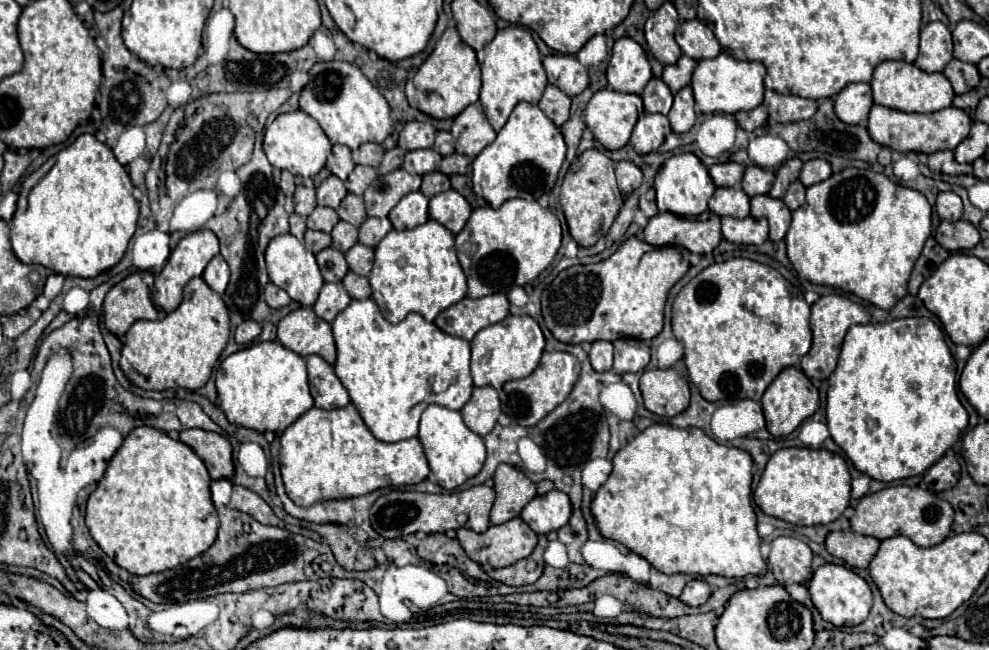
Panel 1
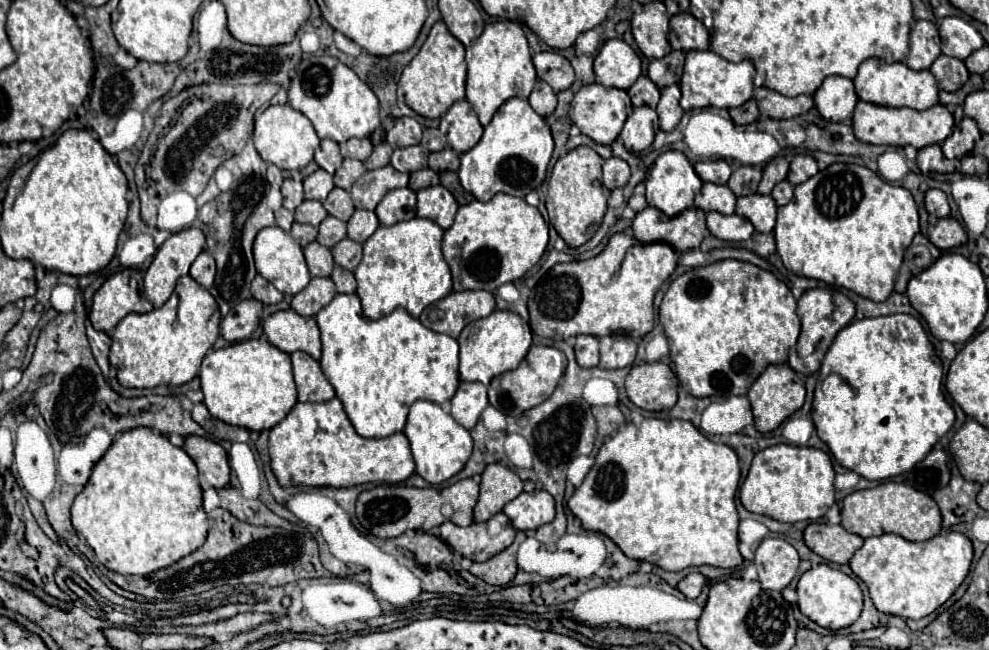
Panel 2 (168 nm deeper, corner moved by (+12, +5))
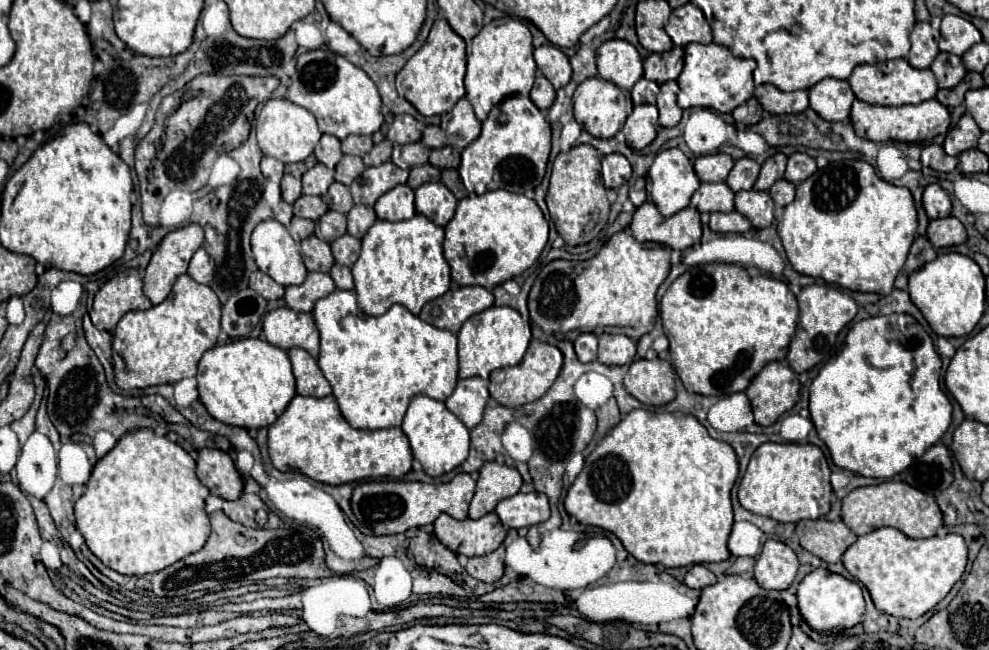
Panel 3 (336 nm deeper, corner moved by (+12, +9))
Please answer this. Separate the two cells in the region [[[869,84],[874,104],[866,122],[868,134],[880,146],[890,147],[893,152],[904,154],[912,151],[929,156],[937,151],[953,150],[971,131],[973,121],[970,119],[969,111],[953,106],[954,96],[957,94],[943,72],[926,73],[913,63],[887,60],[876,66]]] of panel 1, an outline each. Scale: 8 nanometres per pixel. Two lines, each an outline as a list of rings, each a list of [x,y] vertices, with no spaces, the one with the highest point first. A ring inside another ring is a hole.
[[[887,60],[876,66],[869,84],[874,104],[904,113],[930,113],[953,105],[954,89],[943,72],[926,73],[917,65],[902,60]]]
[[[873,104],[866,122],[868,134],[880,146],[890,147],[893,152],[901,154],[912,151],[925,153],[928,156],[937,151],[955,149],[969,135],[972,125],[969,111],[953,105],[930,113],[904,113]]]

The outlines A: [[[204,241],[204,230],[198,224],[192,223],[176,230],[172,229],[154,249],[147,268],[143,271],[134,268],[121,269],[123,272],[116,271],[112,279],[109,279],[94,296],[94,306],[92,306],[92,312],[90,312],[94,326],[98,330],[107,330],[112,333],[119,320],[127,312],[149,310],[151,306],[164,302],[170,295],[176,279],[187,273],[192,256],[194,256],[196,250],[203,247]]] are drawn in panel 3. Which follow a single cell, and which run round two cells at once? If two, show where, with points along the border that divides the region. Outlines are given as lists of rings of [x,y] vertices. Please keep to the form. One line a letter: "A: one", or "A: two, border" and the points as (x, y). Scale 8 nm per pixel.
A: two, border (142, 271), (141, 290), (153, 304)

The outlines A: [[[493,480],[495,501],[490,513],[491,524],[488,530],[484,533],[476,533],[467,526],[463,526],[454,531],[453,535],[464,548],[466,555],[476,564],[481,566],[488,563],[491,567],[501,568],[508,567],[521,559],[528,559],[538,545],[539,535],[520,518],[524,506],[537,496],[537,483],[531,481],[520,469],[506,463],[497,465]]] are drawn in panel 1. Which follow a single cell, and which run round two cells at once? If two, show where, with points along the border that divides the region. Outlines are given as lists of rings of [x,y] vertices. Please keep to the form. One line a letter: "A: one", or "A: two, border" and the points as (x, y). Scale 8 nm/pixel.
A: two, border (519, 517), (510, 518), (500, 524), (491, 524)

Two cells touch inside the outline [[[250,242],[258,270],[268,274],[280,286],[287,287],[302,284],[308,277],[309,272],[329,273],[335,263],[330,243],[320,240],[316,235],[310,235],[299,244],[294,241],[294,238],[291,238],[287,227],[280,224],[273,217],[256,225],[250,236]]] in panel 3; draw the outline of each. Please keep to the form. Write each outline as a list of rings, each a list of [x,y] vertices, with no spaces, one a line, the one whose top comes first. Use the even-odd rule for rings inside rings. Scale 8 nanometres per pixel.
[[[275,218],[264,220],[256,225],[250,236],[251,250],[258,270],[268,274],[280,286],[295,286],[304,283],[308,277],[308,269],[304,265],[301,245],[291,238],[287,227],[280,224]]]
[[[310,235],[308,238],[304,238],[300,245],[302,259],[308,273],[329,273],[335,263],[330,243],[320,240],[316,235]]]

